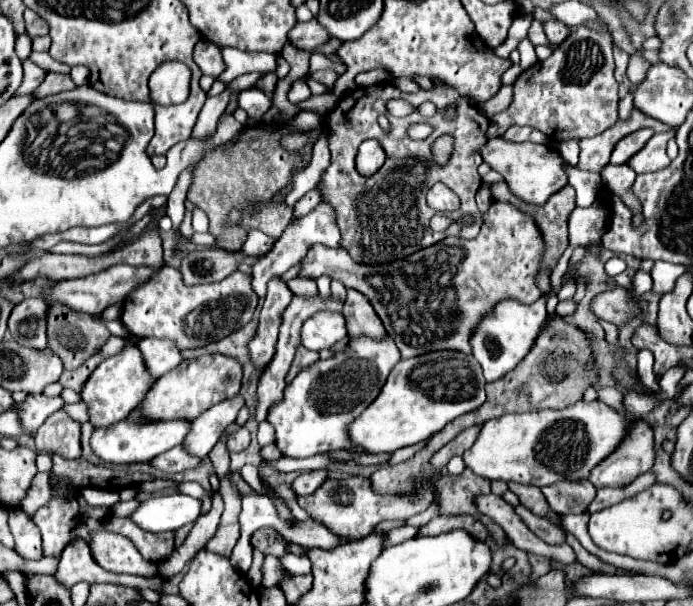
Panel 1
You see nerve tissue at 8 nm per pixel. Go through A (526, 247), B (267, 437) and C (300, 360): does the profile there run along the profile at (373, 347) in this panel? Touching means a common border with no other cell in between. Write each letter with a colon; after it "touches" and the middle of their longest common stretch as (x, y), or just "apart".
A: touches (395, 344)
B: touches (272, 427)
C: touches (302, 370)

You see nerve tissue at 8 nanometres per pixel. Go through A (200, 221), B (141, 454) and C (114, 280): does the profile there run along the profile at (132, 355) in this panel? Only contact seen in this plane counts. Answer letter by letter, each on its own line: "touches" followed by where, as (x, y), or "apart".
A: apart
B: touches (114, 422)
C: apart

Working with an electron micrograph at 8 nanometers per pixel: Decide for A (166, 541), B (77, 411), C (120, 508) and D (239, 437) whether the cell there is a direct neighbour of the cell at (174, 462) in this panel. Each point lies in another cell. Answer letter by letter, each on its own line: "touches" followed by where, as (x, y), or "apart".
A: apart
B: apart
C: apart
D: apart

